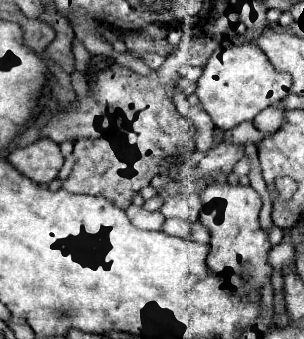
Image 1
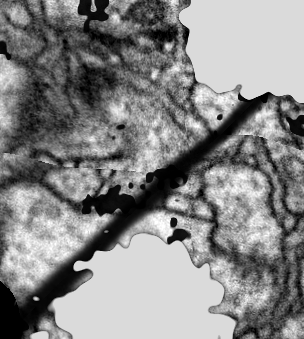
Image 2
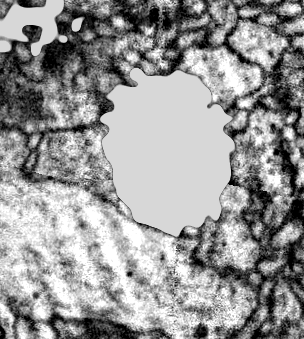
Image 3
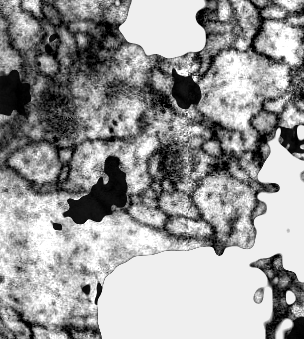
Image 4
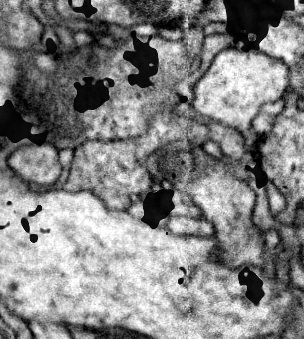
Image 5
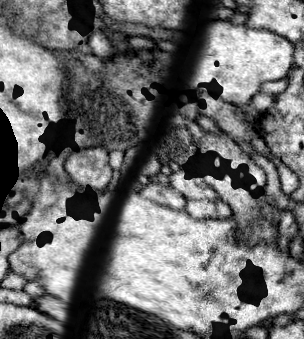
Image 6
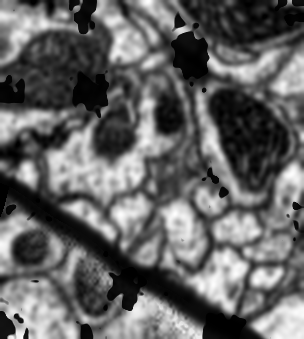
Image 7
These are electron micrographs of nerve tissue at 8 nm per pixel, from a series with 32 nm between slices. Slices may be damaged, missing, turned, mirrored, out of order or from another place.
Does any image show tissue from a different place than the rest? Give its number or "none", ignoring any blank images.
7

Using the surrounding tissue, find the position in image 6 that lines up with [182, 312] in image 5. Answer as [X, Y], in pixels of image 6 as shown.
[200, 295]

